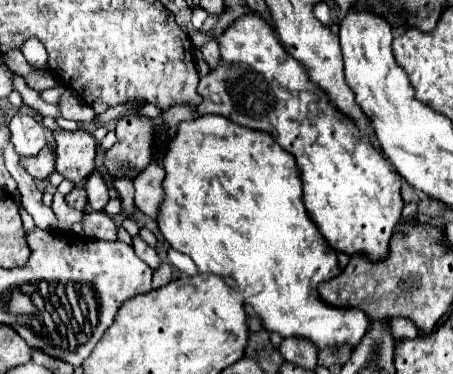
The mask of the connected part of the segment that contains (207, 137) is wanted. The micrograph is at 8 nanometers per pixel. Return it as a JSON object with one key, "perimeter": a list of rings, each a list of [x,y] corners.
{"perimeter":[[[204,115],[198,117],[194,121],[184,121],[178,125],[176,131],[176,141],[172,141],[172,149],[168,149],[164,161],[162,161],[164,169],[166,169],[166,177],[164,177],[164,205],[160,207],[160,217],[158,217],[158,227],[162,231],[162,235],[166,237],[166,241],[180,253],[188,255],[198,271],[202,275],[218,275],[218,277],[232,277],[244,299],[254,307],[256,315],[262,319],[262,325],[266,327],[266,331],[270,333],[280,333],[284,339],[286,337],[300,337],[300,339],[308,339],[316,349],[326,349],[326,347],[342,347],[342,345],[350,345],[356,347],[360,343],[360,339],[364,337],[370,319],[364,311],[360,309],[338,309],[334,305],[328,305],[326,301],[322,301],[320,293],[318,293],[318,285],[326,279],[332,279],[340,273],[338,267],[338,253],[326,243],[326,239],[322,237],[322,233],[318,231],[316,223],[310,219],[308,211],[304,209],[304,201],[302,201],[302,177],[300,177],[300,169],[296,165],[296,157],[292,157],[292,153],[288,153],[286,149],[282,149],[268,133],[264,131],[252,131],[248,127],[240,127],[220,115]]]}

